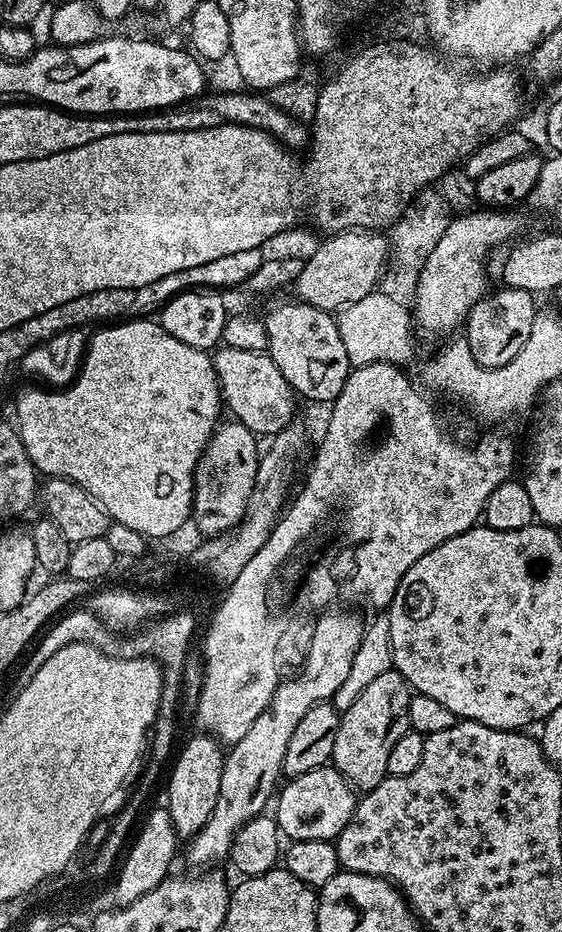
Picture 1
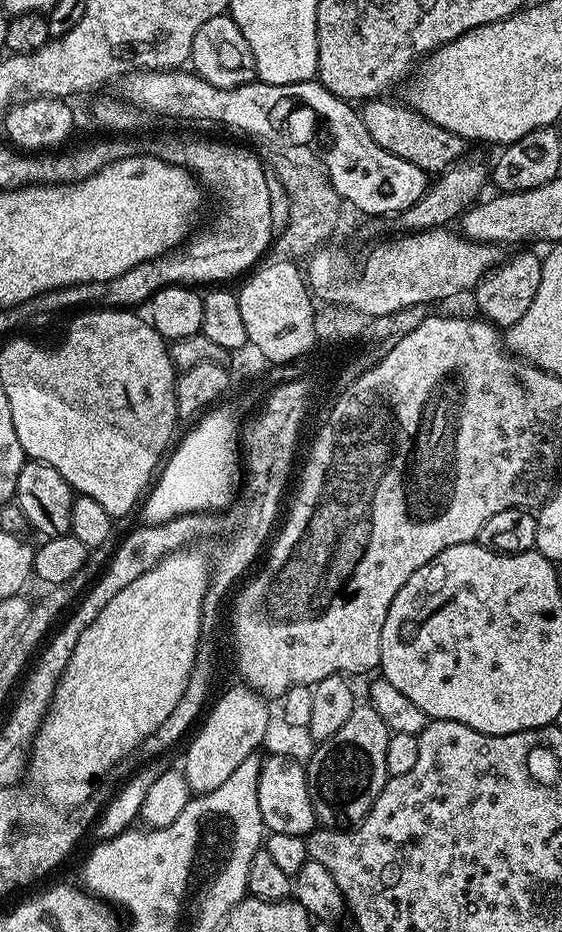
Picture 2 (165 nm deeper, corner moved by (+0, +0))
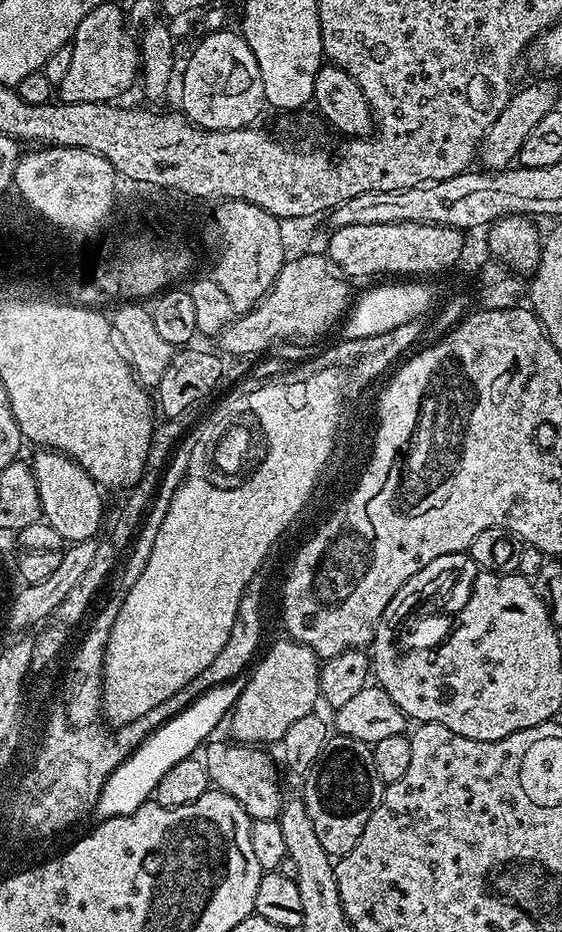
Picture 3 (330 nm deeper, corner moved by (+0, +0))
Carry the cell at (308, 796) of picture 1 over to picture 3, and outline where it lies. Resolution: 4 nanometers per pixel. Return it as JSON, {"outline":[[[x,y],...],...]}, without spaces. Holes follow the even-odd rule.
{"outline":[[[213,739],[202,752],[209,781],[219,791],[230,794],[230,798],[239,802],[253,820],[277,819],[280,811],[284,809],[286,793],[280,785],[280,772],[276,769],[275,762],[264,753],[267,751],[260,746],[229,742],[227,739],[215,740]]]}

